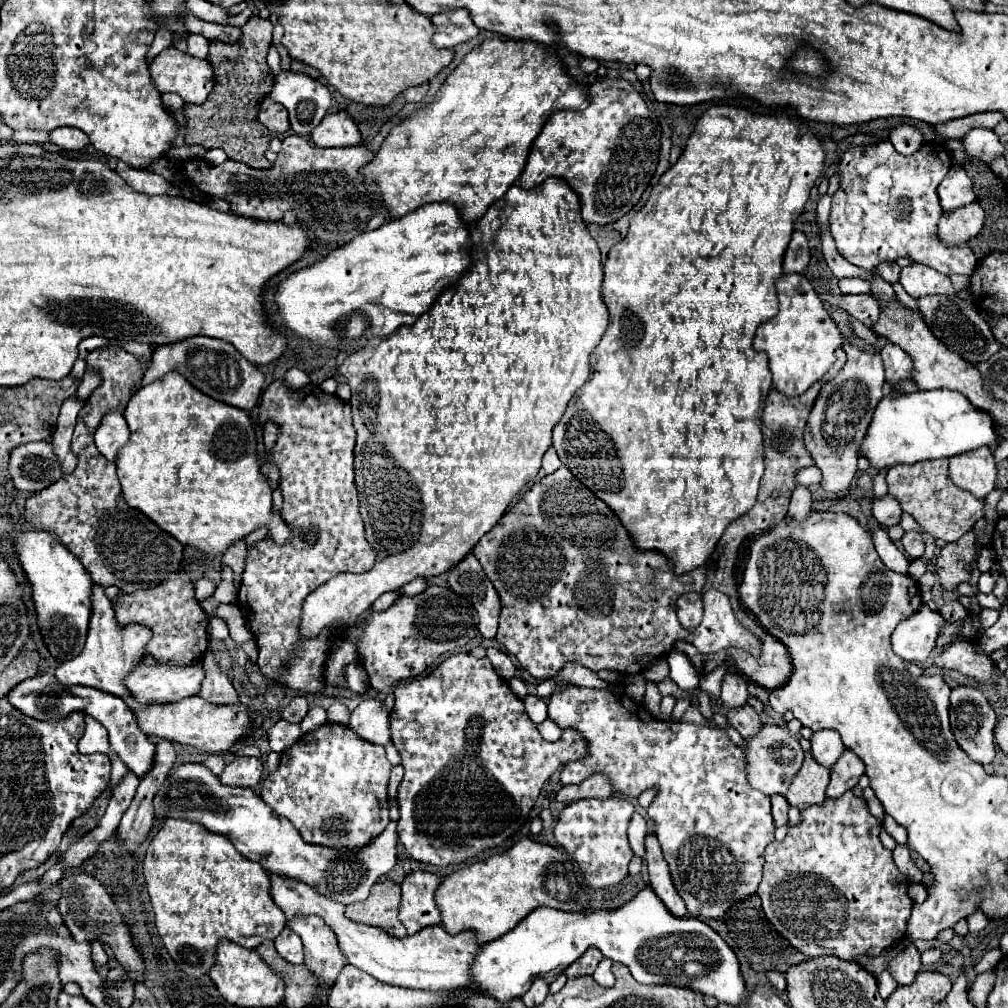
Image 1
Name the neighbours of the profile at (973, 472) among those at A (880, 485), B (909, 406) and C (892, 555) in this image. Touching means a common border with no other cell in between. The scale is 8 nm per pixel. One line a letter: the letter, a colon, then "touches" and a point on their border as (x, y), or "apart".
A: apart
B: touches (971, 450)
C: apart

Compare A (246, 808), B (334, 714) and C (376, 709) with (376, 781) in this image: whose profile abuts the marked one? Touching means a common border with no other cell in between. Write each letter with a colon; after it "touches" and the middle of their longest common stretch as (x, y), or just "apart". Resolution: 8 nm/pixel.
A: touches (313, 843)
B: touches (337, 723)
C: touches (369, 741)

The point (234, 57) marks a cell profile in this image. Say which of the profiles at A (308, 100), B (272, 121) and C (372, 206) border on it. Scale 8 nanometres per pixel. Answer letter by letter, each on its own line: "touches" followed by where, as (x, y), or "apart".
A: touches (271, 85)
B: touches (260, 120)
C: touches (249, 165)

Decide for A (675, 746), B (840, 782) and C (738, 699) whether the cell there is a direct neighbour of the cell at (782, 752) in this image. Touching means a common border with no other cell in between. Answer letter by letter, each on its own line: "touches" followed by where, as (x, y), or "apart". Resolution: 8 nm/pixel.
A: touches (747, 776)
B: apart
C: apart

